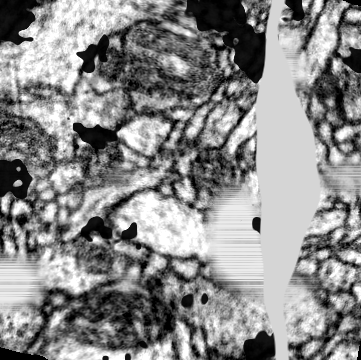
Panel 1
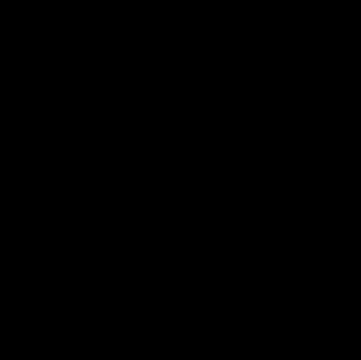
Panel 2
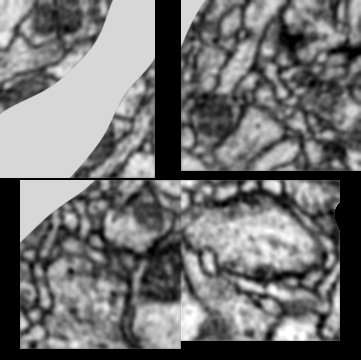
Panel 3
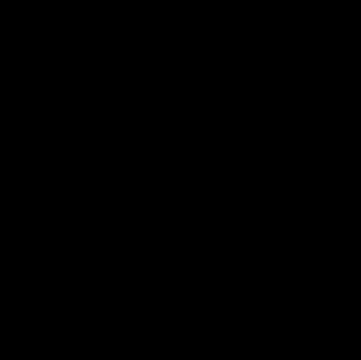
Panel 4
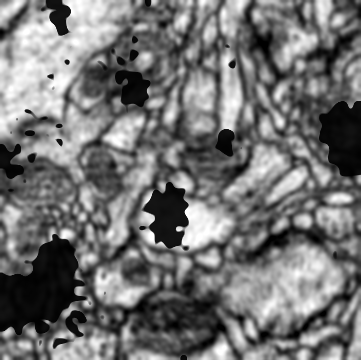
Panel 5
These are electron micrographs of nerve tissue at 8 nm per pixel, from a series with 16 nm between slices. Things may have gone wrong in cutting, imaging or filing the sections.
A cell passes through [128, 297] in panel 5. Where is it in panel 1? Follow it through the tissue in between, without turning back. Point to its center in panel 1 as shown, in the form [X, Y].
[79, 266]

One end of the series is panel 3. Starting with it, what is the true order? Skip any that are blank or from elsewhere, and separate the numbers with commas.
3, 5, 1

